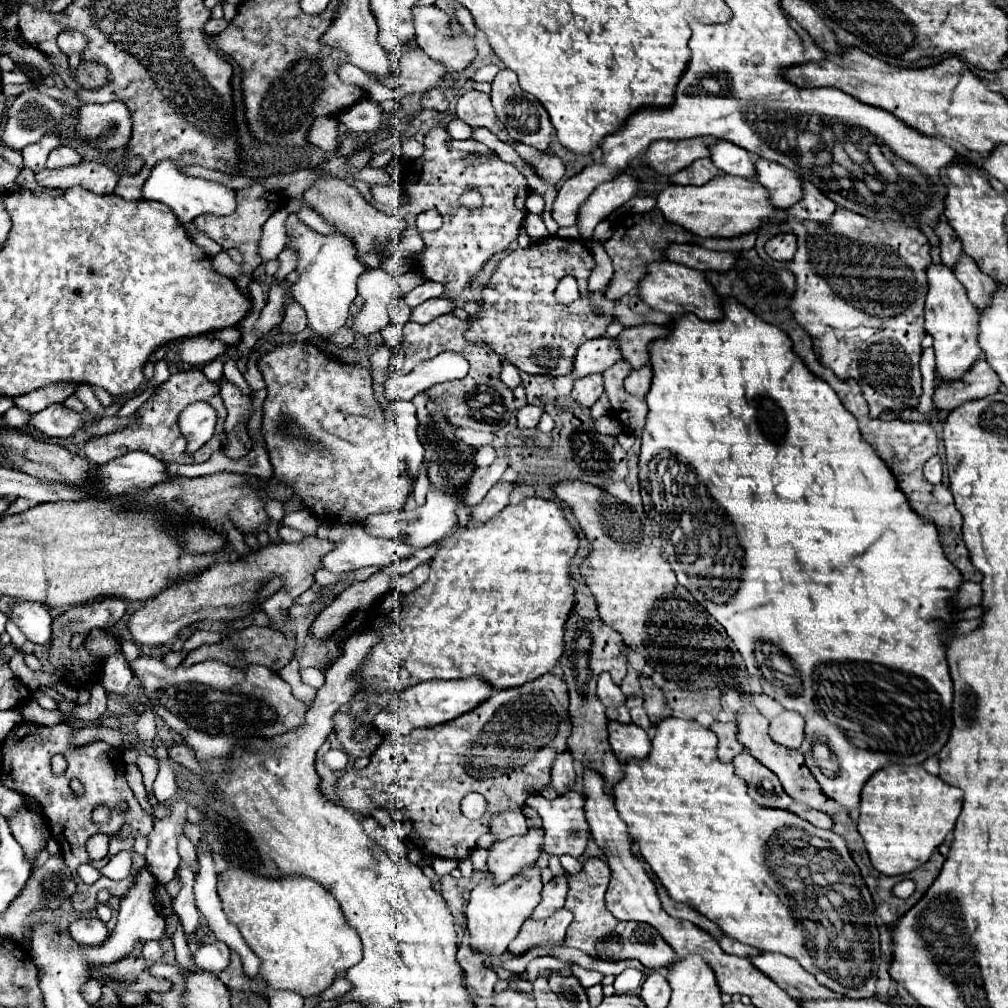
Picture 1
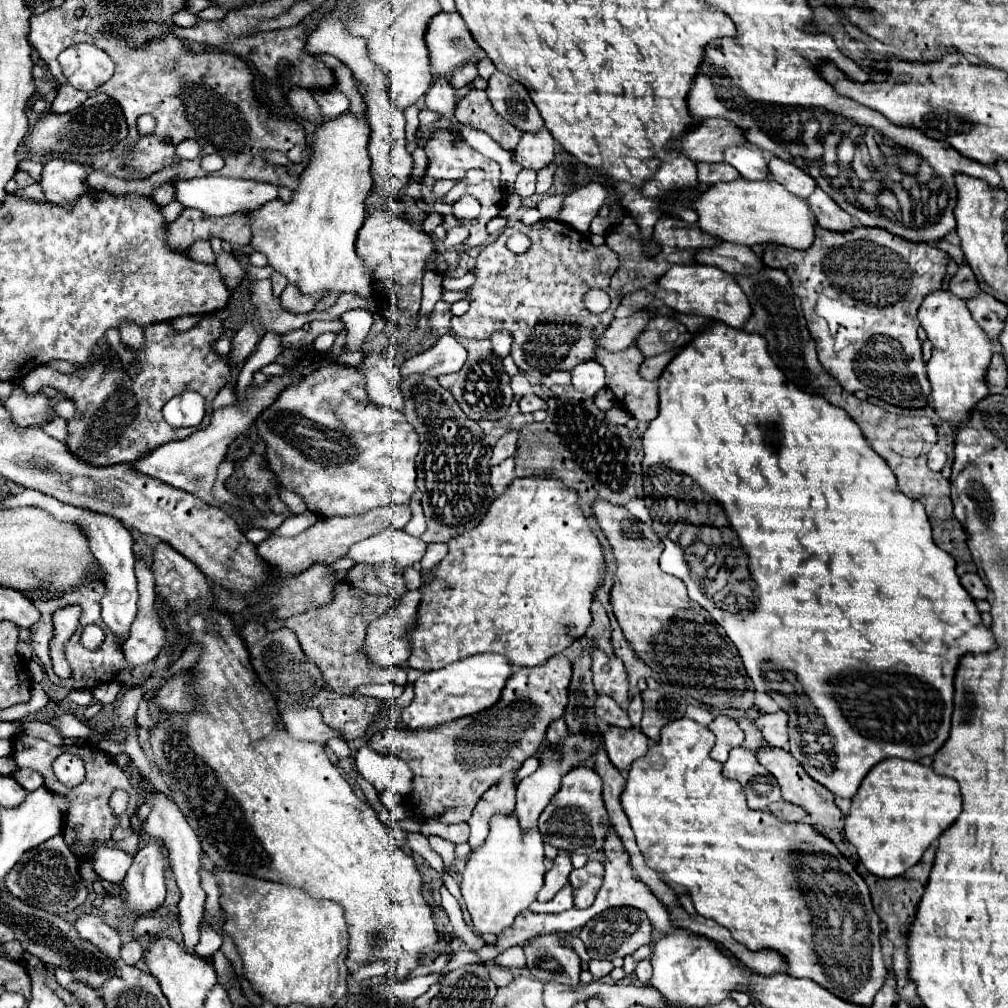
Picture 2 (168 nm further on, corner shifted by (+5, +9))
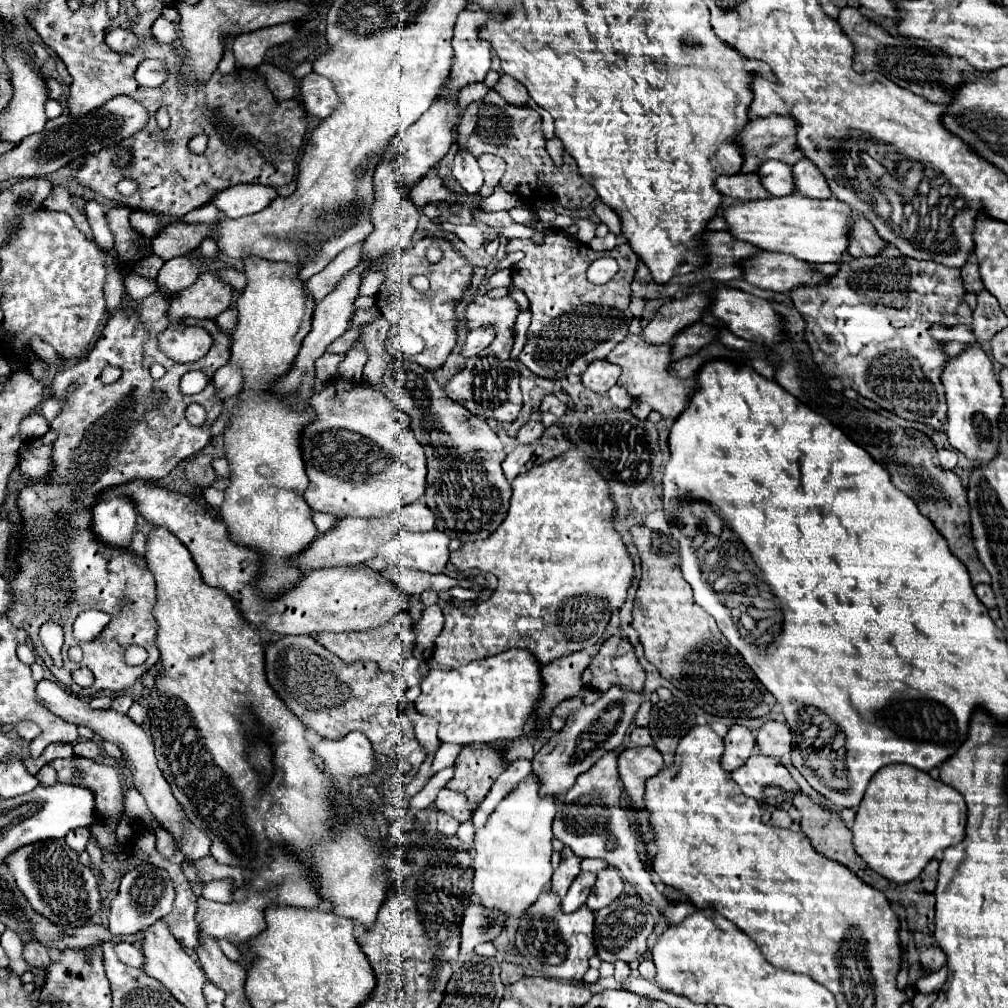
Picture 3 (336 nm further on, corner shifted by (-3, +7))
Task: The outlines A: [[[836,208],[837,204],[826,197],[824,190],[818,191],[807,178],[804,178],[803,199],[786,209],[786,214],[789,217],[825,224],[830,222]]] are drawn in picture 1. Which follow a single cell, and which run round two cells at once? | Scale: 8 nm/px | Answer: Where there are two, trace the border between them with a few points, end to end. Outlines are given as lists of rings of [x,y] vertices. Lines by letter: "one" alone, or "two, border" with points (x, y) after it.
A: one

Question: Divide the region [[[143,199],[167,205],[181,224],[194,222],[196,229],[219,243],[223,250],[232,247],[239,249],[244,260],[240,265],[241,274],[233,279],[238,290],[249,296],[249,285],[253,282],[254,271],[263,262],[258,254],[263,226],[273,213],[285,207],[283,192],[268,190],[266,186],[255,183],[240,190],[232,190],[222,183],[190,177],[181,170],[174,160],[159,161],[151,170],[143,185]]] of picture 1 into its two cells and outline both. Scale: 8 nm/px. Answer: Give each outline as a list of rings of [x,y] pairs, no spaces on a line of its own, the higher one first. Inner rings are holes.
[[[174,160],[159,161],[143,185],[143,199],[167,205],[181,224],[194,222],[202,214],[229,216],[237,209],[235,190],[215,181],[190,177]]]
[[[259,182],[247,186],[247,188],[235,190],[235,197],[237,209],[234,210],[234,213],[222,217],[202,214],[195,219],[193,224],[200,233],[204,233],[204,235],[219,243],[223,250],[228,250],[232,247],[239,249],[244,260],[240,265],[241,274],[237,275],[233,281],[241,293],[249,296],[248,287],[255,279],[253,276],[254,271],[263,262],[258,254],[258,247],[263,235],[264,223],[273,213],[285,207],[287,199],[284,197],[283,192],[268,190],[266,186],[262,186]]]

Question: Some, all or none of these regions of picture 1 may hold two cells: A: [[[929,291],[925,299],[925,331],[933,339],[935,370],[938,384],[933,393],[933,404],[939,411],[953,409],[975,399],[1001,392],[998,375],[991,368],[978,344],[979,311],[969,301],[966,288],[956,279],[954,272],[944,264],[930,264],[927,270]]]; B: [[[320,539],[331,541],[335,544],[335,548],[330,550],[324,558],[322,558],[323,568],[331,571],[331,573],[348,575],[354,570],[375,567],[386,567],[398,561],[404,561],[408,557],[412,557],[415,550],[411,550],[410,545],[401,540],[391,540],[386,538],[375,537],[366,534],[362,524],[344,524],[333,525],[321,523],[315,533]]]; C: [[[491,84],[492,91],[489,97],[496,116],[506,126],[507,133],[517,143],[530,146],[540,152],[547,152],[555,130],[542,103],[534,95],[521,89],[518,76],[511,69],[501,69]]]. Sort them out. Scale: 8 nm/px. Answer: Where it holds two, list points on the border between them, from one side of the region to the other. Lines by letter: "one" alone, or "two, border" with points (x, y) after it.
A: two, border (983, 357), (979, 358), (961, 378), (953, 381), (941, 380), (938, 382)
B: one
C: one

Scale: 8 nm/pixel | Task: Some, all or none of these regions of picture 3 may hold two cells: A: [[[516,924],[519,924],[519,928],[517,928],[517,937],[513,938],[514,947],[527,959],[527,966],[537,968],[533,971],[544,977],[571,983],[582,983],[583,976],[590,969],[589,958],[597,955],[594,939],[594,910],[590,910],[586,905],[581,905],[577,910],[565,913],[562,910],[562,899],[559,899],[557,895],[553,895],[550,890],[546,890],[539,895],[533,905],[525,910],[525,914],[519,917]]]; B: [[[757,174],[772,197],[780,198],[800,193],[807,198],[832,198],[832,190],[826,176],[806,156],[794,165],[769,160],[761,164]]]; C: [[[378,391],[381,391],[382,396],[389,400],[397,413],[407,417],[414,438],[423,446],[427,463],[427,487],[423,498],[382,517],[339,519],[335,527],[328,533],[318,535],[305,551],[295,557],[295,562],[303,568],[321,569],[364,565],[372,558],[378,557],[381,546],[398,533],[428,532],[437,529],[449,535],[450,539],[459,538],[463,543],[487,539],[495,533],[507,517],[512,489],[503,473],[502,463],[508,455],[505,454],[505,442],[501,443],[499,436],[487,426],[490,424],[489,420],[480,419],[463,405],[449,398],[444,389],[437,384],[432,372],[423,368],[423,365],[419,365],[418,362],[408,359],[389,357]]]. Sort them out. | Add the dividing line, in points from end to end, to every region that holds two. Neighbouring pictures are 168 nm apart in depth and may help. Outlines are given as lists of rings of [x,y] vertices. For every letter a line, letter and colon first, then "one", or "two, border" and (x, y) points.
A: one
B: two, border (792, 165), (794, 183), (798, 192)
C: two, border (423, 498), (434, 515), (436, 528)

